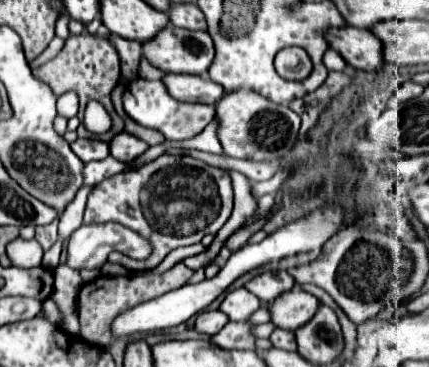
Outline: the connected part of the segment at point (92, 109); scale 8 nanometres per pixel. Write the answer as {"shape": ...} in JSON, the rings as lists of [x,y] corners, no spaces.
{"shape":[[[89,103],[85,109],[85,127],[93,133],[105,133],[111,127],[107,111],[99,103]]]}

